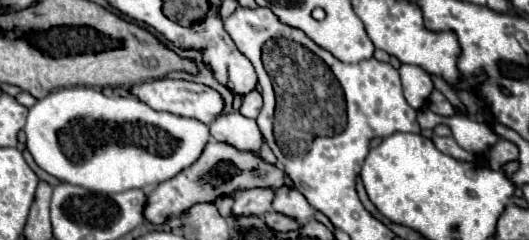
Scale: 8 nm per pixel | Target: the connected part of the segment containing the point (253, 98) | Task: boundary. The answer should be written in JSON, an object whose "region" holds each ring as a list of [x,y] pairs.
{"region":[[[256,89],[250,91],[250,93],[246,93],[244,95],[244,101],[242,101],[242,107],[240,107],[240,113],[244,117],[256,119],[258,113],[260,113],[260,109],[262,109],[262,95]]]}

